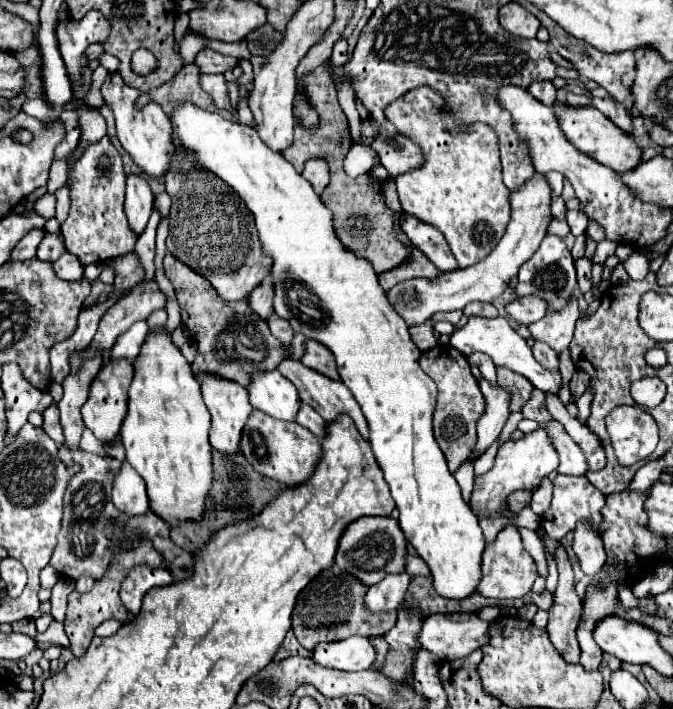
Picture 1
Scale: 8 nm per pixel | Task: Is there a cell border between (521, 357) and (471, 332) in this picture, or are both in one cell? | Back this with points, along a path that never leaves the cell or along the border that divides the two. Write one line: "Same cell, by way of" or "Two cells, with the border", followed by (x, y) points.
Same cell, by way of (499, 333)

